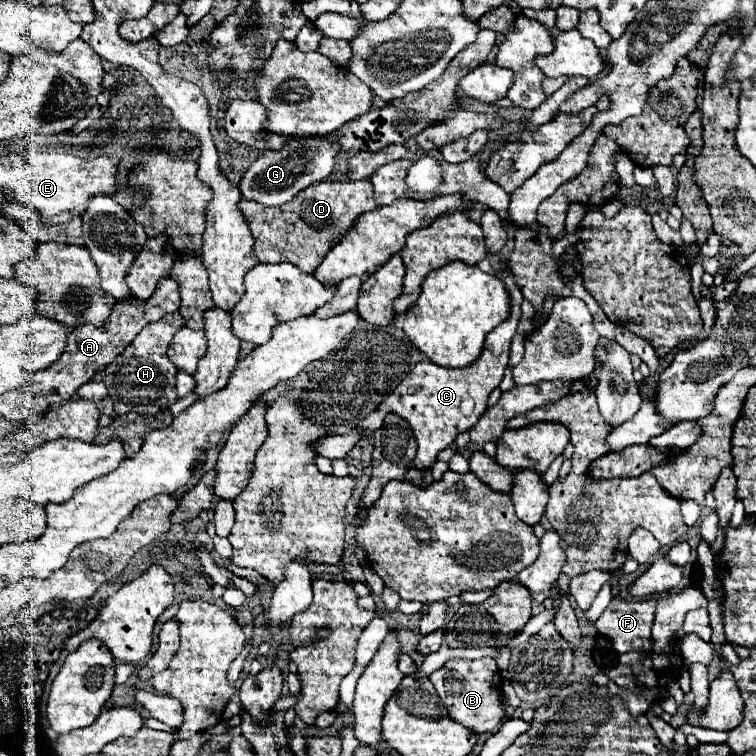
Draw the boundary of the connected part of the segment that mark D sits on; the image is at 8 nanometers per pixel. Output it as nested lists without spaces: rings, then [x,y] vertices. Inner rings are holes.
[[[322,181],[310,185],[290,203],[280,207],[264,207],[262,203],[242,199],[238,209],[242,211],[254,237],[254,253],[264,263],[290,261],[298,265],[304,273],[314,273],[318,263],[326,257],[328,249],[334,247],[346,231],[358,221],[362,213],[374,211],[378,205],[374,201],[372,183],[366,181]]]

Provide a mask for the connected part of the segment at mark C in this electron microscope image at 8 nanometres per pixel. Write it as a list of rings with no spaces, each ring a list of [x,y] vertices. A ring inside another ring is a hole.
[[[508,271],[508,277],[504,277],[502,281],[506,283],[508,293],[512,297],[512,313],[504,323],[500,323],[496,329],[492,329],[488,333],[480,359],[476,359],[472,365],[468,365],[464,369],[446,369],[446,367],[434,365],[428,359],[420,361],[410,371],[410,375],[396,387],[396,391],[390,393],[382,401],[382,405],[376,411],[372,411],[358,425],[360,431],[376,431],[388,413],[400,415],[412,427],[412,433],[414,433],[414,439],[418,445],[414,467],[424,471],[424,469],[432,469],[438,453],[444,451],[446,447],[450,447],[458,433],[470,431],[478,423],[478,419],[484,415],[490,393],[500,385],[504,369],[508,365],[510,339],[516,335],[516,327],[520,321],[520,303],[524,299],[522,293],[518,293],[518,287],[516,287],[510,271]]]

